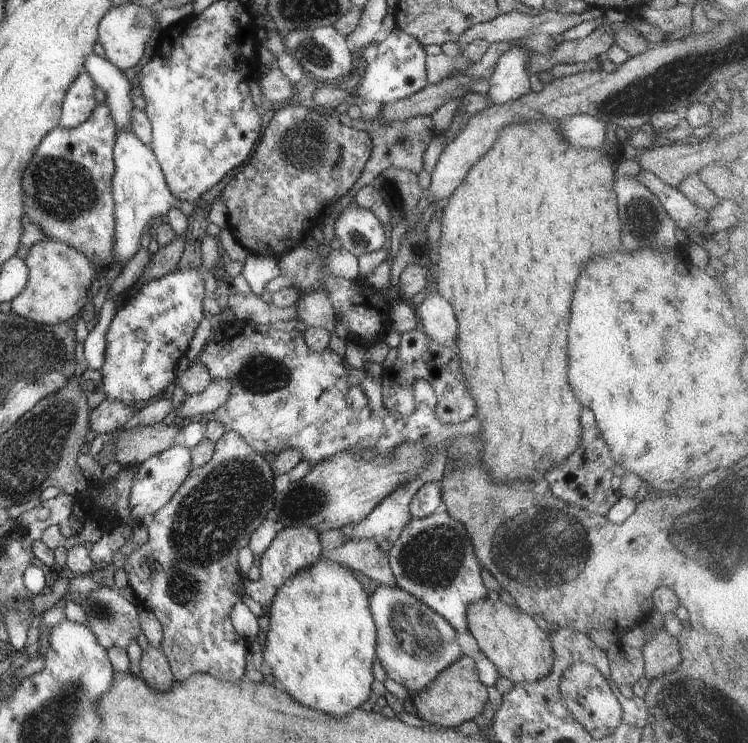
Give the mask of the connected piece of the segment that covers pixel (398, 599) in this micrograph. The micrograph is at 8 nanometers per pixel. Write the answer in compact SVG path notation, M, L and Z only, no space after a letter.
M380 585L369 598L369 607L377 628L376 656L388 678L402 684L411 698L428 690L428 684L463 655L452 624L406 590Z

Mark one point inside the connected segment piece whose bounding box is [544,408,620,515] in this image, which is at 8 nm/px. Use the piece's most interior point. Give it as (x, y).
(583, 479)

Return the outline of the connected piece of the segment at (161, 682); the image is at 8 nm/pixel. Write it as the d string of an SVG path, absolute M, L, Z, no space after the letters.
M154 646L146 648L139 664L140 676L148 688L154 688L158 692L168 692L176 684L168 658L161 648L154 648Z

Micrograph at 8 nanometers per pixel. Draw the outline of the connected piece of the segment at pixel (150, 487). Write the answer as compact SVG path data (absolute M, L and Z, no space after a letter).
M172 445L168 450L153 454L138 465L134 474L128 506L132 510L132 518L137 521L147 521L157 510L160 510L170 499L176 490L180 488L188 473L191 472L191 449Z

